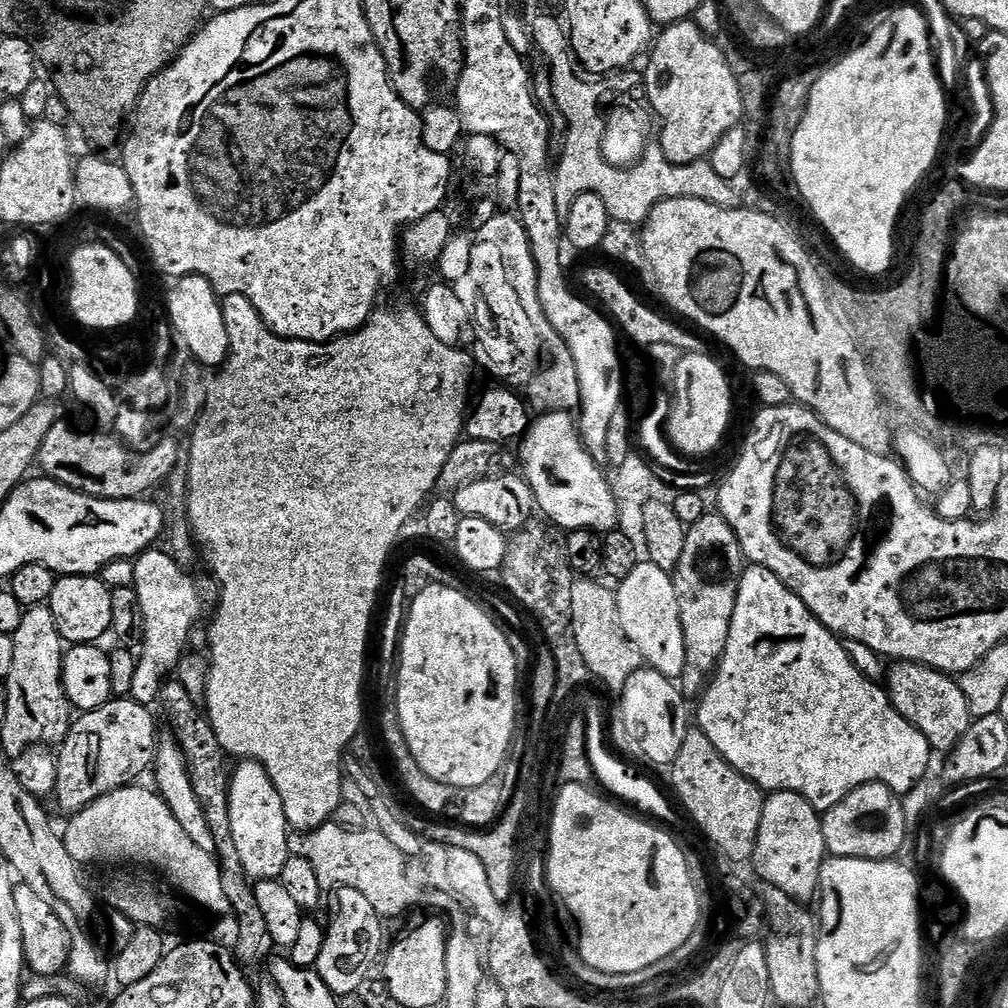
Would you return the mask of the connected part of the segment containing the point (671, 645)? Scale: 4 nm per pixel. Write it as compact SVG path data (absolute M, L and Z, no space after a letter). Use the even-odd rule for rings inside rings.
M641 562L615 589L618 614L622 630L638 646L644 663L655 672L661 672L669 680L679 681L682 666L686 666L686 646L682 642L682 622L678 614L678 594L674 590L672 576L658 570L658 566Z

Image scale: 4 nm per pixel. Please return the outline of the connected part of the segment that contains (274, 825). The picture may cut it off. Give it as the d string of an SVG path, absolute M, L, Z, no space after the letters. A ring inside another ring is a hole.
M240 760L231 773L229 786L229 810L230 825L234 834L235 845L238 848L239 857L242 858L242 866L245 874L252 882L258 880L279 880L282 874L282 866L286 866L289 858L287 848L290 829L286 810L282 806L282 798L270 778L270 774L256 760Z

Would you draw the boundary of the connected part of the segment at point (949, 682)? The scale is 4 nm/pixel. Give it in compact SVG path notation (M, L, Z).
M909 660L893 663L886 672L886 691L892 705L924 735L928 745L937 753L951 753L962 742L974 717L957 681L947 672L915 664Z

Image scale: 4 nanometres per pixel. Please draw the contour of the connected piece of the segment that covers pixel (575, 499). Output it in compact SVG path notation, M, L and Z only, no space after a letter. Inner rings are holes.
M544 412L537 420L535 417L528 431L524 433L520 446L520 460L524 463L522 475L528 481L532 493L536 495L537 509L541 513L544 511L553 525L561 530L591 530L596 534L610 532L617 527L616 519L620 516L616 509L617 493L612 484L608 485L608 480L604 477L605 469L596 464L584 448L577 421L569 413Z

